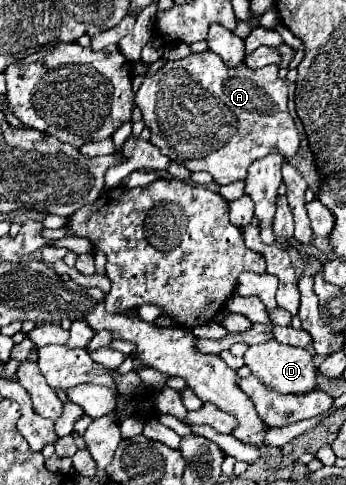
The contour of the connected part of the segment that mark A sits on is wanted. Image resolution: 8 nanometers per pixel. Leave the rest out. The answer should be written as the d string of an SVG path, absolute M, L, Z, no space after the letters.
M190 53L184 59L166 61L162 69L146 75L136 97L136 107L142 111L146 127L152 131L150 141L172 161L184 165L190 171L206 171L218 185L244 181L248 177L248 165L272 153L276 149L286 161L290 161L300 147L300 137L292 115L288 113L286 83L278 77L278 65L266 65L262 69L248 69L246 63L228 67L212 53Z

